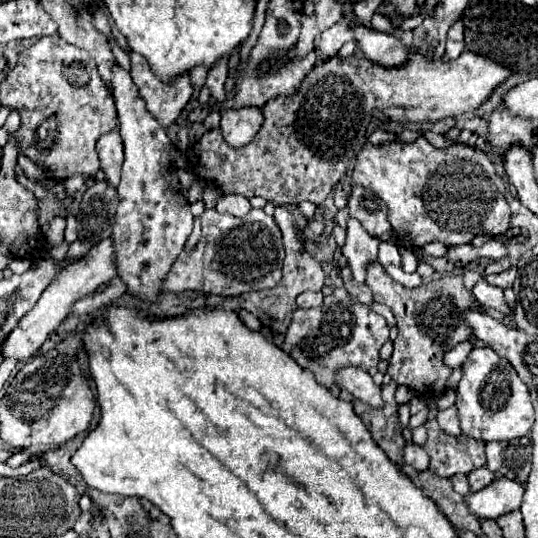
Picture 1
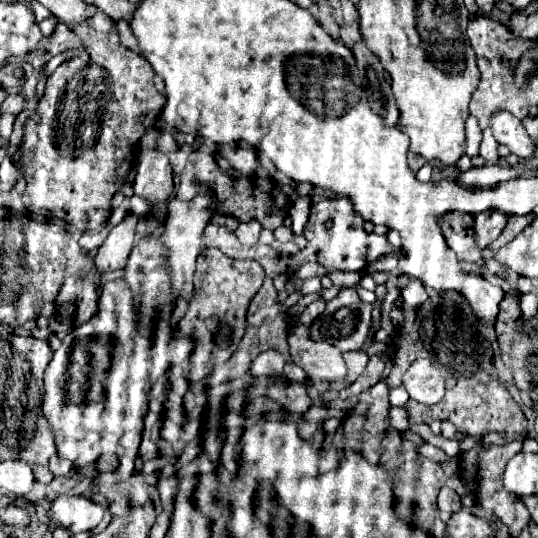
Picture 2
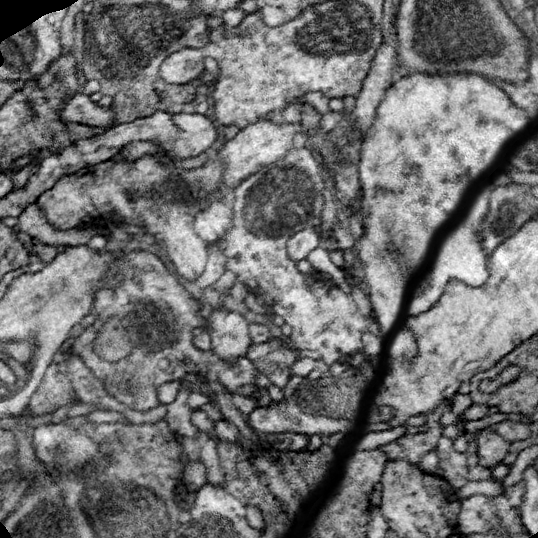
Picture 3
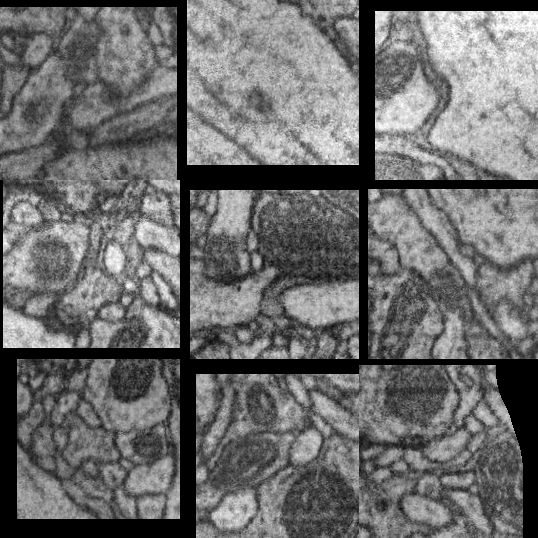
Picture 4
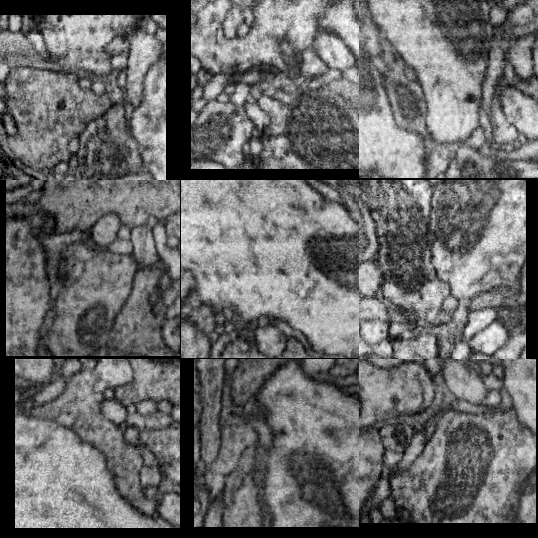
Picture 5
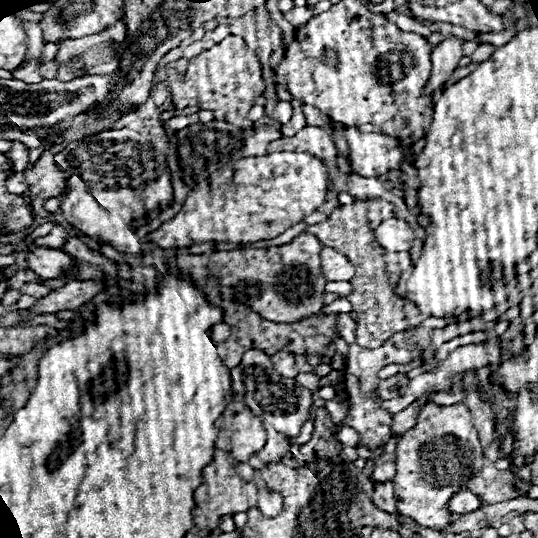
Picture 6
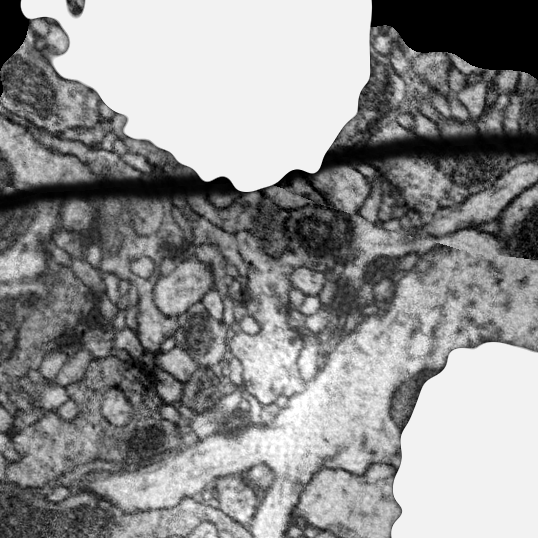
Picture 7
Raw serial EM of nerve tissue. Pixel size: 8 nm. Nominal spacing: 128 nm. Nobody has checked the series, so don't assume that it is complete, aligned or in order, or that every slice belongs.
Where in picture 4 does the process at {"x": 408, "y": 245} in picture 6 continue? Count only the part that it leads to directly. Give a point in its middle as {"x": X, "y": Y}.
{"x": 237, "y": 508}

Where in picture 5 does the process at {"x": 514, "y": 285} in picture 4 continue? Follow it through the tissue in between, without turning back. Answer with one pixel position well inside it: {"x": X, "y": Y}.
{"x": 185, "y": 349}

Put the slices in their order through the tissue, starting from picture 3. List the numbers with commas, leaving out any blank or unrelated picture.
3, 7, 2, 5, 6, 1, 4

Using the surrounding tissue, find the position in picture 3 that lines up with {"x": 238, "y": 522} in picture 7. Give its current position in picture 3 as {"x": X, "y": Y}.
{"x": 404, "y": 431}

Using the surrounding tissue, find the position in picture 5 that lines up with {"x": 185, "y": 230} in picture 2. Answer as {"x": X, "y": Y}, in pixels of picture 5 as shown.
{"x": 44, "y": 235}

